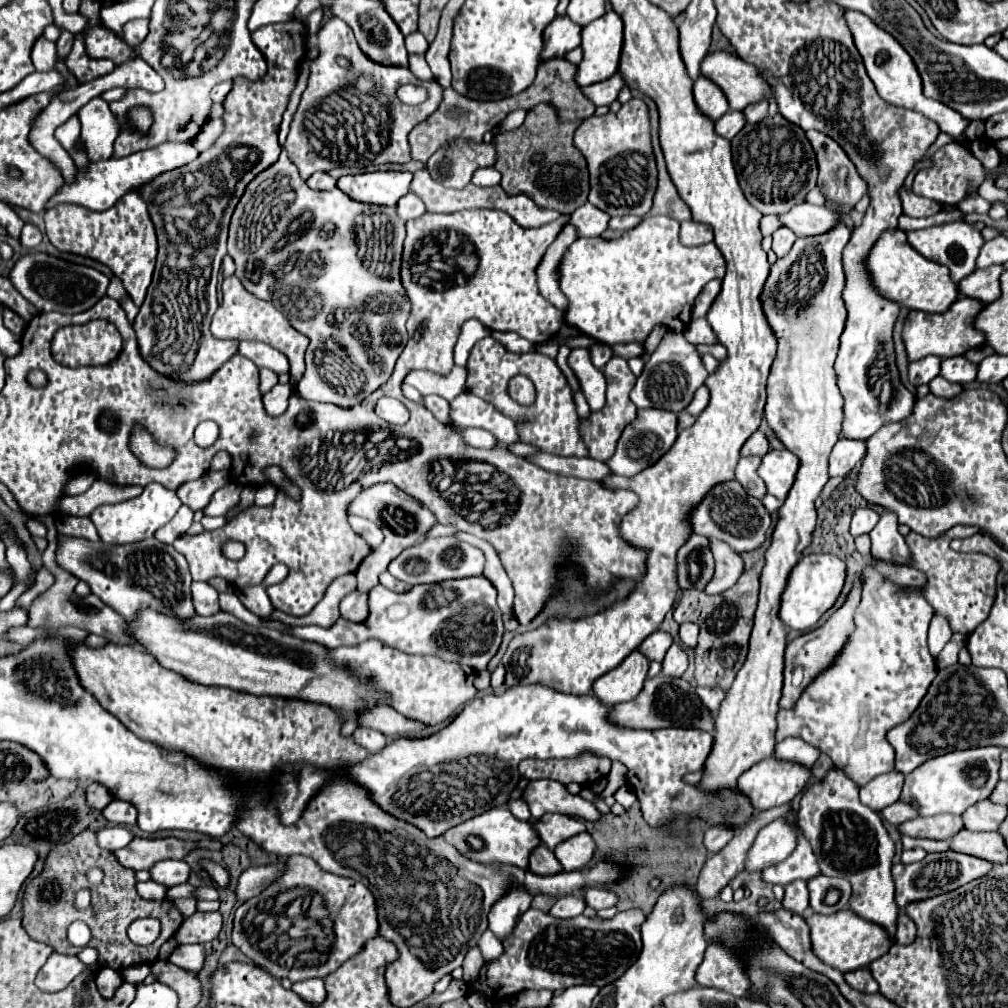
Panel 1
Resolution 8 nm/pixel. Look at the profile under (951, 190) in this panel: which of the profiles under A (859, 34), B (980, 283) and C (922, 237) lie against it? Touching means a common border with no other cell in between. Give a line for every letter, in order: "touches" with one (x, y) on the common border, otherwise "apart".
A: touches (962, 145)
B: apart
C: apart

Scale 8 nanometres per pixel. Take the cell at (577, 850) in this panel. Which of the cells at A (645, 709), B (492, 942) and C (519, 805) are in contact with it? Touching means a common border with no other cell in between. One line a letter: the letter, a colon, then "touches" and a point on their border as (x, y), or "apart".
A: apart
B: apart
C: apart

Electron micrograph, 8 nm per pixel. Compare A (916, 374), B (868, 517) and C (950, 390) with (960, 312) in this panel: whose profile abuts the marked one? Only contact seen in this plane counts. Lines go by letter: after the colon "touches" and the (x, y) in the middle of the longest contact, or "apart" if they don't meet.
A: touches (926, 356)
B: apart
C: apart

